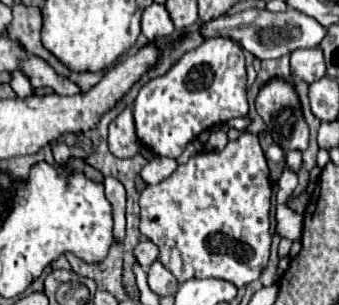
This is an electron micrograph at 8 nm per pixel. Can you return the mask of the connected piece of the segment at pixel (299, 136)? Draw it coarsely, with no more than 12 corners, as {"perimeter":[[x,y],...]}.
{"perimeter":[[271,78],[255,98],[273,140],[305,150],[309,126],[293,82]]}

